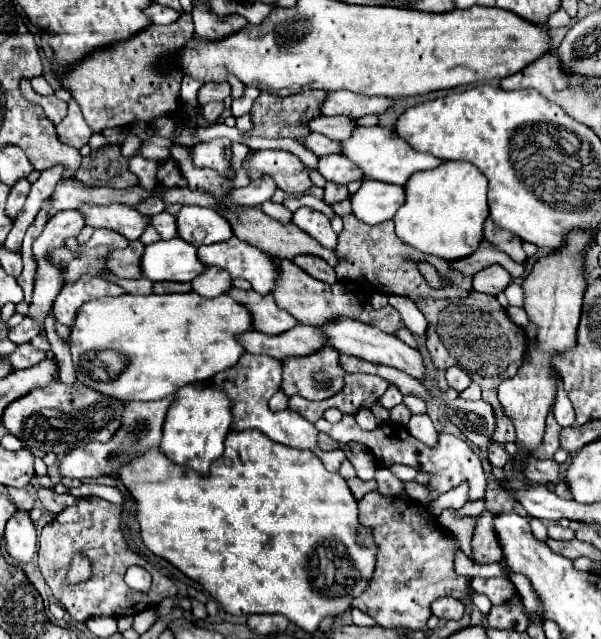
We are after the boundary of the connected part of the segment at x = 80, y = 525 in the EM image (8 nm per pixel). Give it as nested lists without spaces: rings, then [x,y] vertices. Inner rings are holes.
[[[87,497],[79,499],[75,505],[67,507],[61,515],[55,517],[51,525],[47,525],[39,537],[39,569],[49,585],[53,597],[61,603],[61,607],[75,619],[85,623],[91,617],[107,615],[107,617],[121,617],[121,615],[137,615],[153,605],[159,605],[167,597],[177,595],[177,587],[165,575],[161,575],[155,567],[151,567],[143,557],[135,555],[121,533],[119,527],[121,507],[113,505],[101,497]],[[73,553],[83,553],[89,557],[93,565],[93,577],[79,585],[63,585],[63,577],[67,575],[69,563]],[[131,565],[139,565],[147,569],[153,577],[153,585],[147,593],[133,591],[125,585],[123,577]]]

